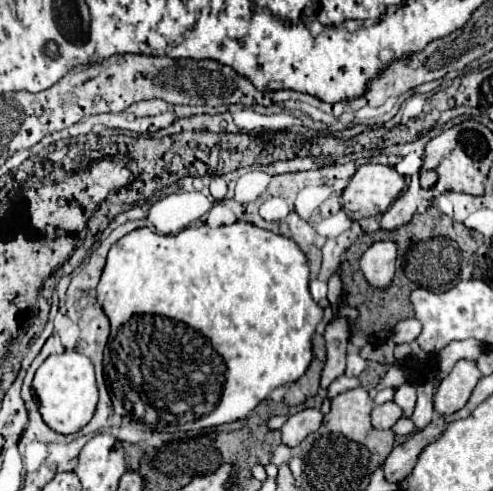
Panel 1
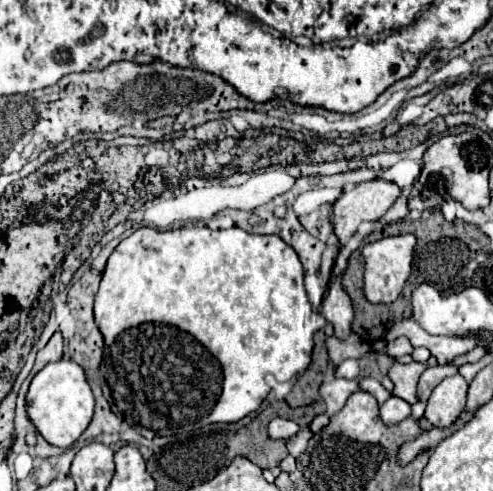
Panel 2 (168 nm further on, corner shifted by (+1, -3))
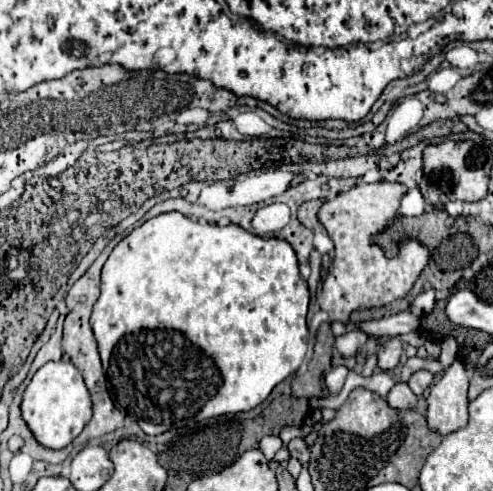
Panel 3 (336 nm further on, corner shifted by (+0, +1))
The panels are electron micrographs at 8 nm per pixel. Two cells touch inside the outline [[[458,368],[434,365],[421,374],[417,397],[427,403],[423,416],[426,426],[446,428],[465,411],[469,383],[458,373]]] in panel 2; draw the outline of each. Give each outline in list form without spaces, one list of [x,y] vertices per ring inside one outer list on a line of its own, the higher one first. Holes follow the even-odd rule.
[[[434,365],[432,367],[426,368],[424,373],[421,374],[417,385],[417,397],[418,400],[427,403],[429,396],[431,396],[434,388],[447,378],[448,376],[453,376],[453,374],[458,373],[458,366],[439,366]]]
[[[459,373],[444,378],[428,398],[424,424],[438,428],[450,426],[465,411],[468,385]]]

